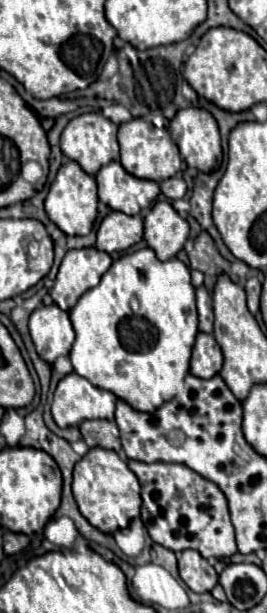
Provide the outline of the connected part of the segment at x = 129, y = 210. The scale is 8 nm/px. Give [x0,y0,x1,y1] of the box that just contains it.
[95,161,159,215]

